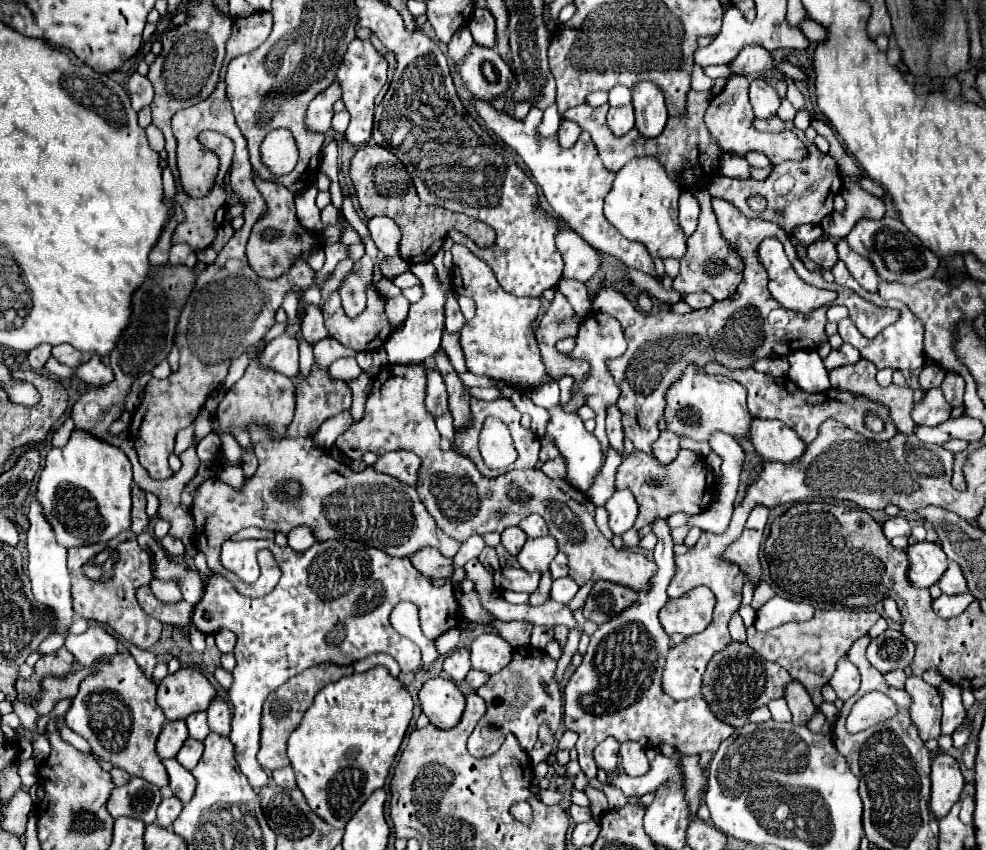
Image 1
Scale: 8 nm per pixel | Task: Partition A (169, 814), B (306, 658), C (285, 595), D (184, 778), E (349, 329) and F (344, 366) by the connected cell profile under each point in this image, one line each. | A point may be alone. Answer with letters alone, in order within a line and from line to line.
A
B C
D
E
F

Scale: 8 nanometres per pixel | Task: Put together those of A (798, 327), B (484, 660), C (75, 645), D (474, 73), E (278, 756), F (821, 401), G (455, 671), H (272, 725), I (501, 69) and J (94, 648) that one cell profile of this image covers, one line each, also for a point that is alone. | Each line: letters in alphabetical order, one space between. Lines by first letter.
A
B
C J
D I
E H
F
G

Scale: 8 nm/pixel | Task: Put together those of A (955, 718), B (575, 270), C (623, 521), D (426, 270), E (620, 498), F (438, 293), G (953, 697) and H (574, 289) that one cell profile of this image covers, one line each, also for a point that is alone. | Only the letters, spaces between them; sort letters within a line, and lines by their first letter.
A G
B
C E
D F
H

